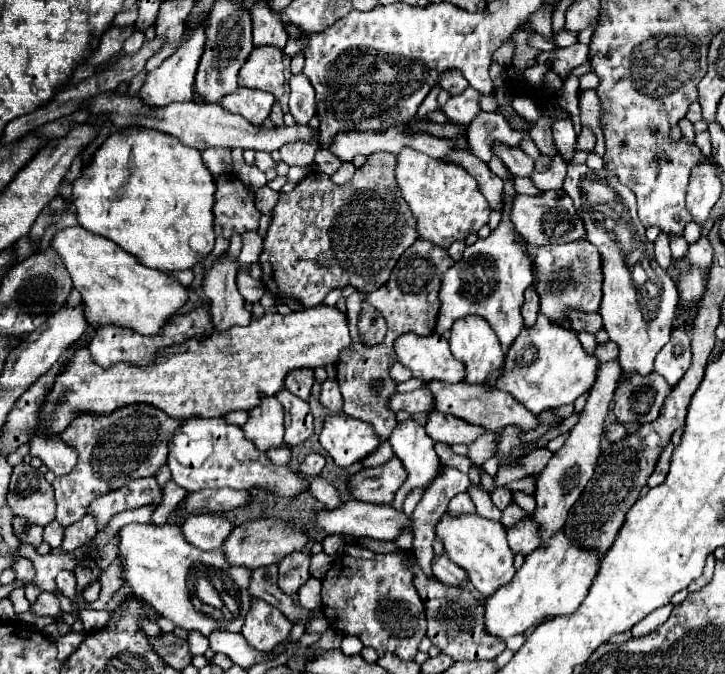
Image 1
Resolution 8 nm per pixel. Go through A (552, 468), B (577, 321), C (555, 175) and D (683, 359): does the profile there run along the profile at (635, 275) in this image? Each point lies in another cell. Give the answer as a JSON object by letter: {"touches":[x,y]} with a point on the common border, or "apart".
{"A":{"touches":[620,366]},"B":{"touches":[601,318]},"C":{"touches":[565,175]},"D":{"touches":[660,350]}}

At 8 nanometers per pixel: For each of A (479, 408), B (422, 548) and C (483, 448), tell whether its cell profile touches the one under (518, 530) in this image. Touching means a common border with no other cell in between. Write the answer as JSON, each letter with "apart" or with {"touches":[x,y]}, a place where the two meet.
{"A":"apart","B":"apart","C":"apart"}

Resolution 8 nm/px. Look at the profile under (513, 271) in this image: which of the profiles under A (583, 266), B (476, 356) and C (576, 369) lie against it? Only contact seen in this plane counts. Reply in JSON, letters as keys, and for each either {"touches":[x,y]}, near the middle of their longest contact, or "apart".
{"A":{"touches":[534,272]},"B":{"touches":[489,326]},"C":{"touches":[514,340]}}

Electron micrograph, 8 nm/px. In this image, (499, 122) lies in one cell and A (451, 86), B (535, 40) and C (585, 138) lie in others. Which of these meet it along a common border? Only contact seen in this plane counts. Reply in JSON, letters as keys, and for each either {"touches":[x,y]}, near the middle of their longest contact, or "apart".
{"A":"apart","B":"apart","C":"apart"}

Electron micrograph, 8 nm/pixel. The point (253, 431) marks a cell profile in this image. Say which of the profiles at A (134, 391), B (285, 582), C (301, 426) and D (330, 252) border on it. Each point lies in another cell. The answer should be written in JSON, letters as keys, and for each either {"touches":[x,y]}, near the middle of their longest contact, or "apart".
{"A":{"touches":[260,399]},"B":"apart","C":{"touches":[283,417]},"D":"apart"}

